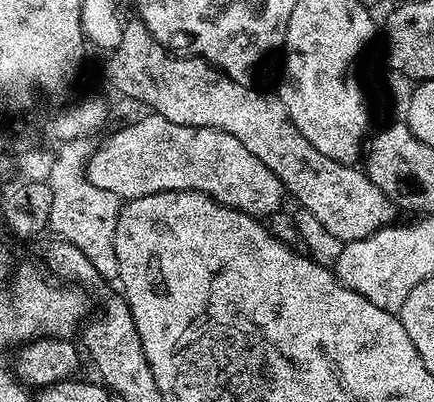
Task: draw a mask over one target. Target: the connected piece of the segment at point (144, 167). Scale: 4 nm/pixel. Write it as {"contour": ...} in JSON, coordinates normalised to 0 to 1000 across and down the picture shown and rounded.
{"contour":[[[336,281],[329,296],[263,326],[194,405],[194,433],[221,470],[240,470],[270,495],[297,500],[357,485],[371,475],[456,475],[507,510],[544,520],[565,535],[615,540],[650,505],[654,468],[650,453],[608,410],[608,400],[590,400],[535,331],[502,326],[493,316],[445,316],[442,311],[406,311],[406,301],[387,301],[353,281]]]}

